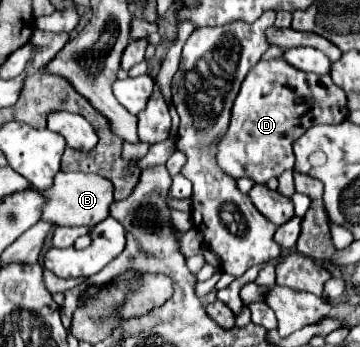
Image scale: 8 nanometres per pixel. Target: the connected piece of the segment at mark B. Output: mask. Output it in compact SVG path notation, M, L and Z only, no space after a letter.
M63 173L55 175L53 187L43 191L45 205L41 211L41 221L53 223L57 227L93 227L109 215L109 205L113 201L113 187L111 181L103 179L101 175L85 175L85 173Z

